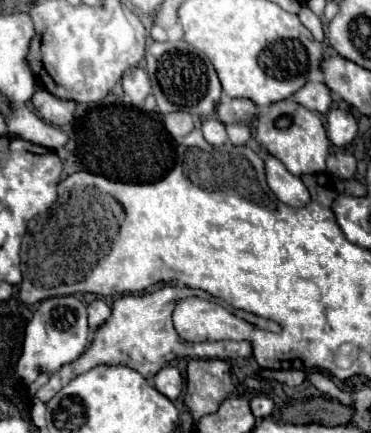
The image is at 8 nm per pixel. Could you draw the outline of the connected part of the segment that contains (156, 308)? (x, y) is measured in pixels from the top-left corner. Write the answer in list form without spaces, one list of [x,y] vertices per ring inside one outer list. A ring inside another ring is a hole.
[[[161,287],[155,293],[147,293],[147,295],[125,295],[119,297],[113,307],[111,307],[111,315],[109,319],[97,327],[97,331],[93,333],[93,341],[91,345],[85,349],[85,353],[69,363],[63,365],[57,373],[53,373],[49,377],[49,381],[39,389],[39,399],[41,401],[49,401],[61,387],[65,387],[73,377],[87,373],[89,369],[97,367],[97,365],[127,365],[131,369],[135,369],[137,373],[141,373],[145,379],[153,379],[155,373],[159,369],[163,369],[169,361],[177,359],[177,357],[191,357],[191,359],[249,359],[253,355],[253,347],[249,341],[213,341],[192,343],[185,341],[177,335],[177,331],[173,329],[171,323],[171,313],[173,313],[173,305],[183,299],[183,297],[191,297],[191,295],[199,295],[204,299],[215,301],[224,305],[223,301],[219,301],[205,291],[193,291],[189,287]]]

